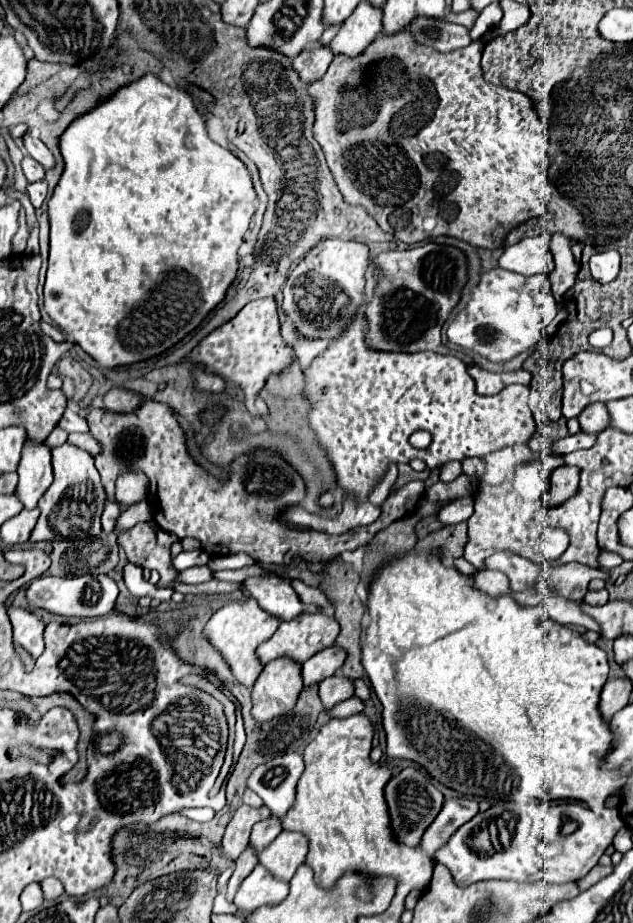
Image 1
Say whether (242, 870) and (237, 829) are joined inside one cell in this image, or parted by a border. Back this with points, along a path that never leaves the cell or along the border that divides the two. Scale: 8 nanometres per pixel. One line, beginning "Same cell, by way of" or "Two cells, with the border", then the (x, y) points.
Two cells, with the border (234, 863), (242, 856), (242, 853), (244, 853), (244, 851), (249, 846)

